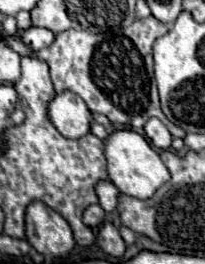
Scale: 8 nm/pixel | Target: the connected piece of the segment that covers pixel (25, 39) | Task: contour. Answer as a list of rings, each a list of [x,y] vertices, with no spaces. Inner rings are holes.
[[[37,26],[21,32],[21,42],[23,42],[25,46],[29,46],[31,50],[41,50],[41,48],[51,46],[51,44],[53,44],[53,38],[55,38],[55,36],[53,36],[49,30],[37,28]]]

